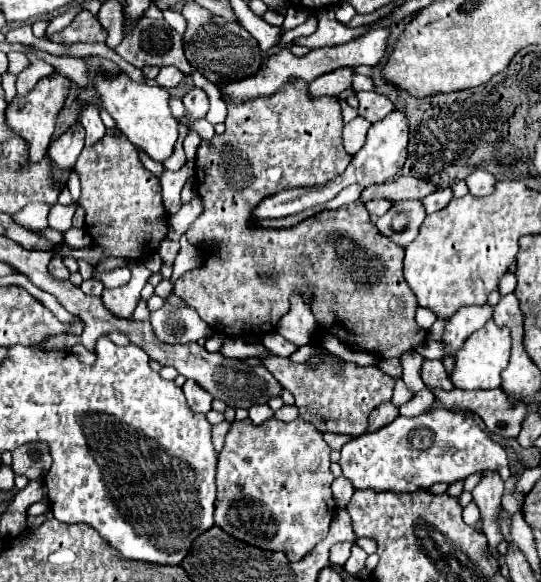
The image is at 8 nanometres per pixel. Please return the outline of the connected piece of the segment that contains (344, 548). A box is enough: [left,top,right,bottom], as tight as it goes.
[330,542,352,566]

